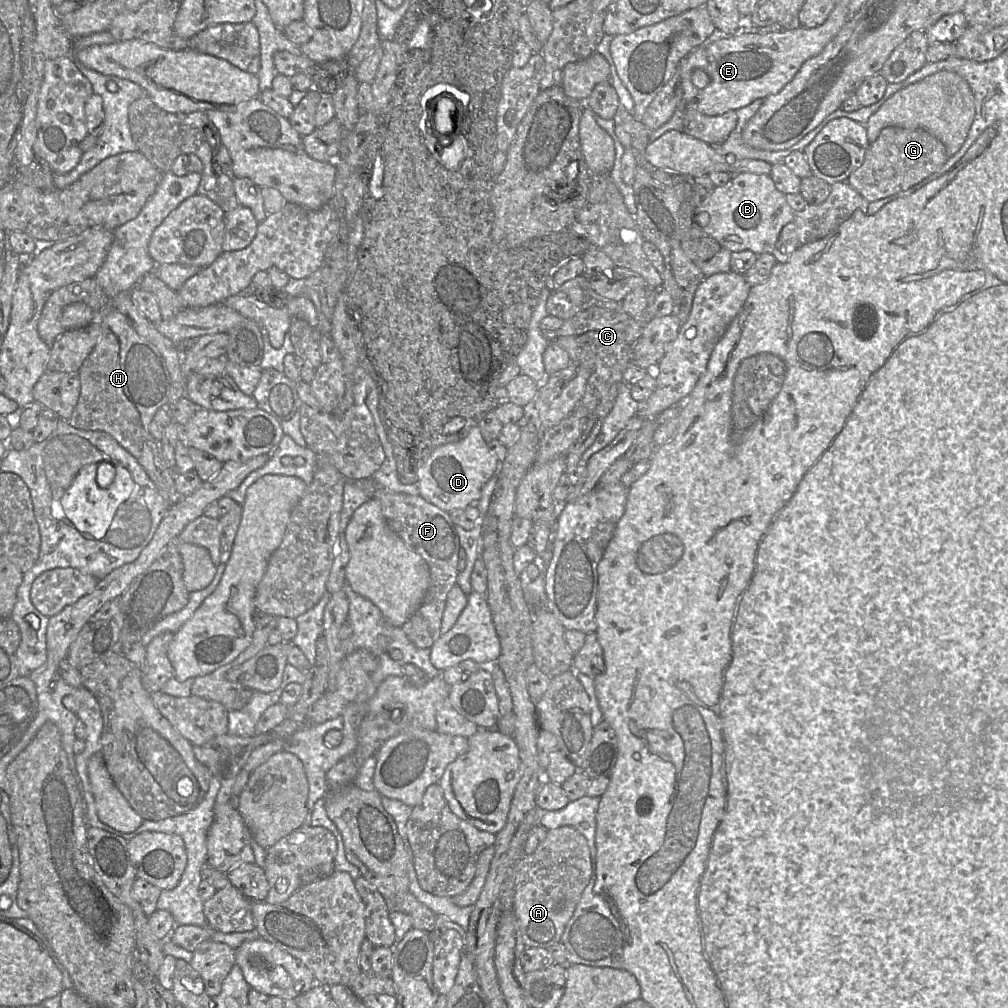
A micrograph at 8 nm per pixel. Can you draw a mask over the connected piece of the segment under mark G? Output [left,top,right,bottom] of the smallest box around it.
[846,127,947,202]

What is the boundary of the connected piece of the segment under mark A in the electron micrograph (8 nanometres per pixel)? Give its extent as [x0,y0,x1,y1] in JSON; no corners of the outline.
[513,826,591,948]

